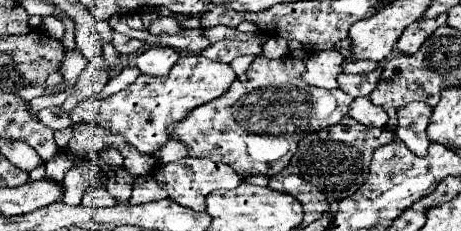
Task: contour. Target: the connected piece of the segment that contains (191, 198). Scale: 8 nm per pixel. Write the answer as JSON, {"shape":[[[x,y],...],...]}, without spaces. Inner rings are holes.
{"shape":[[[185,157],[177,163],[159,165],[152,173],[154,180],[169,193],[173,201],[195,211],[205,211],[205,197],[217,189],[235,189],[241,183],[241,177],[225,163],[211,159],[191,159]]]}

